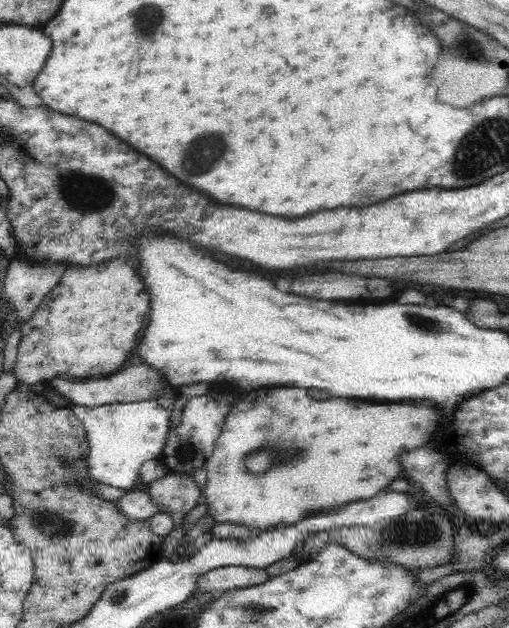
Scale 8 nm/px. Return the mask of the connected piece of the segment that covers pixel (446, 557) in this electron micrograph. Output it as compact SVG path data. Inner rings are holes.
M410 506L408 514L399 515L393 519L387 519L386 522L373 525L360 526L342 526L340 530L330 530L328 542L322 542L324 534L316 534L318 540L304 541L304 555L302 560L313 559L319 551L326 545L334 544L346 546L346 550L361 556L363 559L371 560L372 562L402 562L402 566L409 571L428 570L428 568L438 568L439 566L447 565L454 558L454 538L452 538L454 530L452 524L442 518L436 516L426 508L416 508Z

